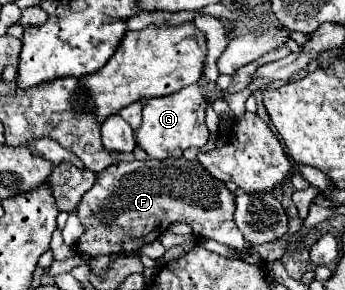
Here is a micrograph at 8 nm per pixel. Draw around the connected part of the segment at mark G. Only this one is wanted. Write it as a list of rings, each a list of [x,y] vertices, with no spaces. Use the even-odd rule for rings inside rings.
[[[212,82],[204,88],[194,84],[194,86],[186,86],[178,92],[174,92],[170,96],[142,100],[142,104],[144,104],[142,126],[134,132],[138,148],[142,148],[150,158],[158,158],[158,160],[180,158],[186,148],[202,148],[210,138],[210,132],[204,124],[204,108],[206,108],[204,94],[208,94],[210,100],[226,96],[226,92],[214,90],[214,82]]]

